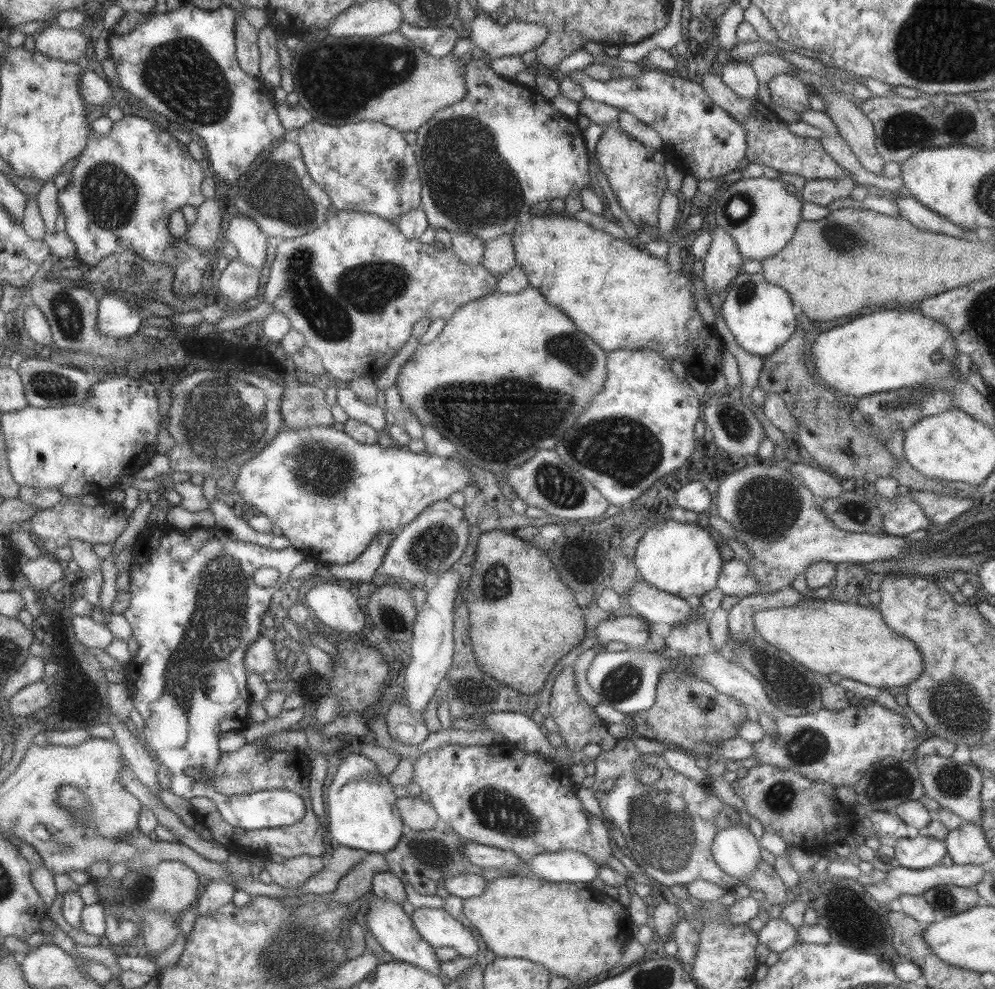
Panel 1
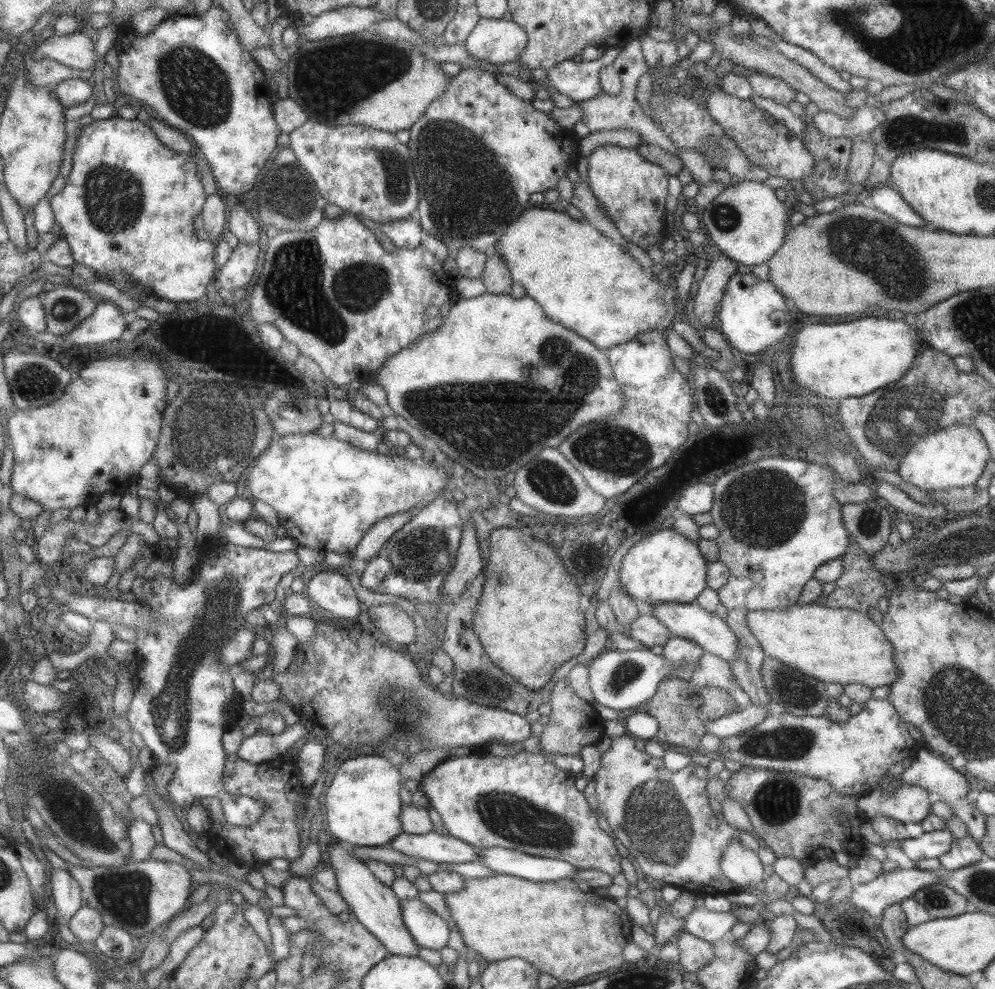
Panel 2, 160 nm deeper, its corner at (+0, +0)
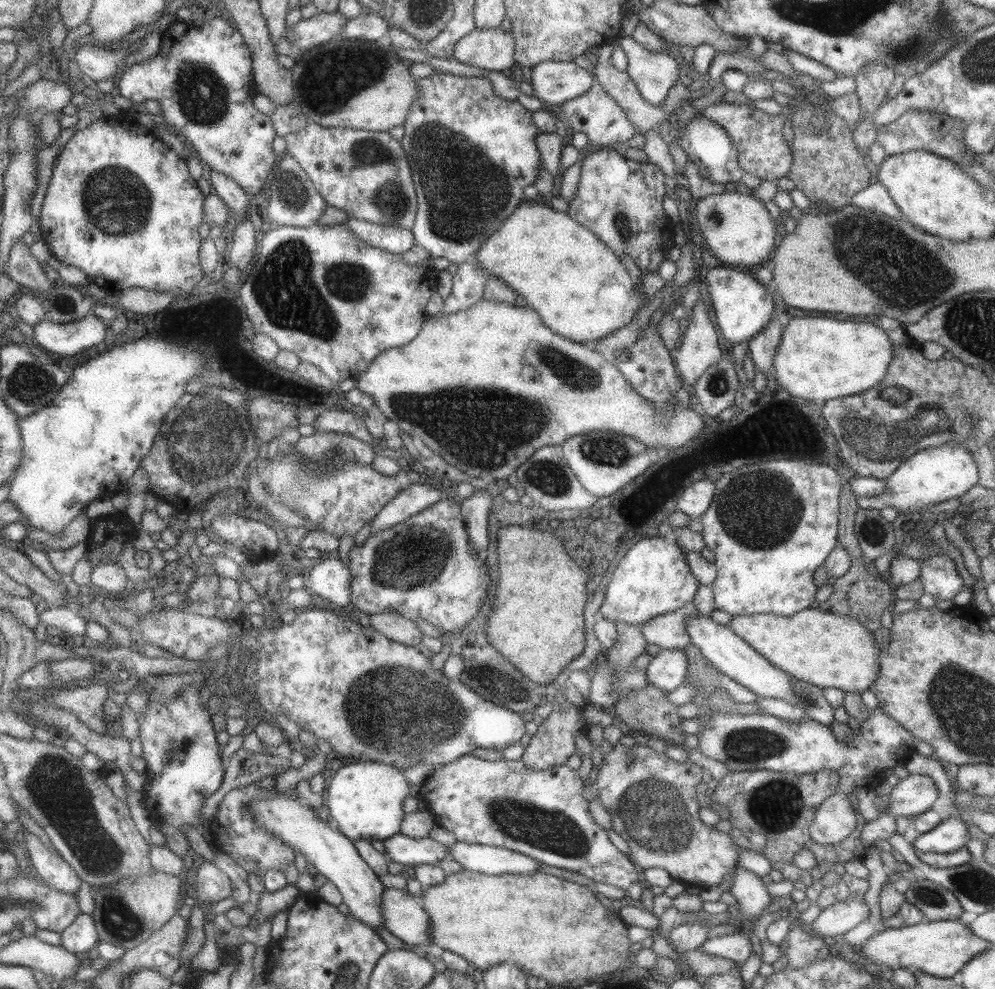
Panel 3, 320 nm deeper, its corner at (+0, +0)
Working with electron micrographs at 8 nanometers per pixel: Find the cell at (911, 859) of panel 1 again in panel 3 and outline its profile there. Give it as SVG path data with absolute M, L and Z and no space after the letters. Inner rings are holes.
M950 816L929 832L920 834L913 842L914 849L921 852L955 852L970 840L967 834L969 822Z

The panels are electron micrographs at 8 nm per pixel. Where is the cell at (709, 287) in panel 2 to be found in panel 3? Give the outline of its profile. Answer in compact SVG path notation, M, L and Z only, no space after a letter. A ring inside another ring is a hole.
M697 301L674 356L676 373L686 389L692 388L707 367L720 359L721 350L715 331L705 305Z

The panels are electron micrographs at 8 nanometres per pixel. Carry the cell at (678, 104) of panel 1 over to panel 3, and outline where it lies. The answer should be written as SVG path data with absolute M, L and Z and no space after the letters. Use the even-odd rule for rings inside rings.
M543 61L530 70L532 96L541 103L558 105L587 92L593 72L579 68L573 61Z

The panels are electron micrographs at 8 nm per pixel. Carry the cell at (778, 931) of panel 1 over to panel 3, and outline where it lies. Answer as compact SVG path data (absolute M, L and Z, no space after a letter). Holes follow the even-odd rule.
M737 931L705 940L700 944L700 950L709 956L727 958L736 963L743 963L752 950L746 932Z

